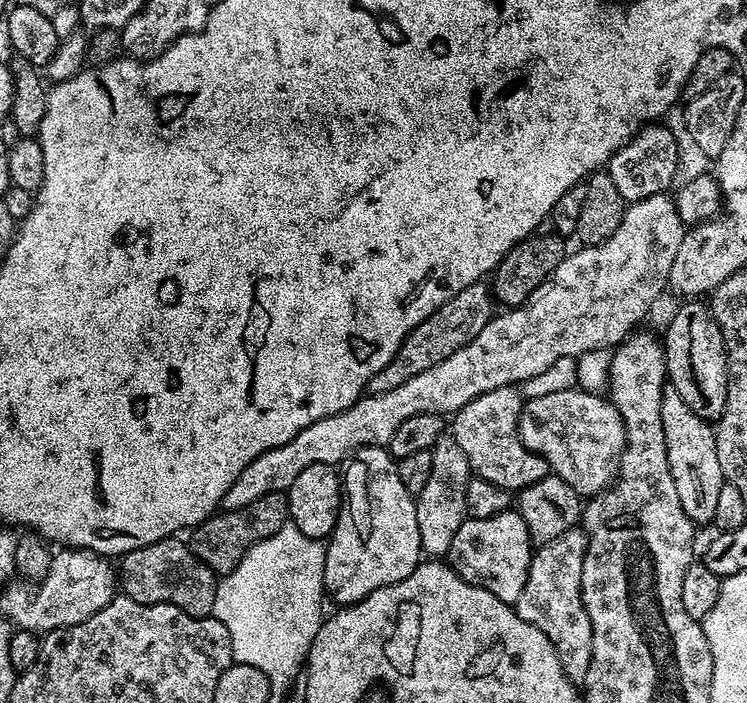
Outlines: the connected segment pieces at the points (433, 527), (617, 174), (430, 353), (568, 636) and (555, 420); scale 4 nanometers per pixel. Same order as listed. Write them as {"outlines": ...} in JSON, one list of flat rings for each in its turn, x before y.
{"outlines":[[[450,434,441,436,431,451,430,479,416,499,415,518,418,521,418,534,421,551,432,558,447,555,453,544,454,535,467,519,466,486,472,479,472,471,466,454]],[[652,122,641,127,635,136,629,138,608,159,606,170,610,178,614,178,614,187,618,189,618,194,622,194,625,202,658,196,673,187,672,179,675,178,676,167,680,164,680,148,676,145,675,134,662,125,660,122]],[[477,282,466,286,466,290,458,290,458,294,450,298,450,302,438,306,434,314,430,314,421,324,414,326,414,330,410,330,402,346,398,346,394,358,390,358,390,362,386,362,386,366,378,370,374,378,370,378,366,389,367,395,377,396,386,394,386,390,398,390,402,382,410,382,410,378,422,374,422,370,430,370,430,366,438,366,438,362,446,362,450,354,474,342,474,338,482,334,482,326,486,326,486,322,490,322,493,315,494,297,487,283]],[[577,527,554,542,541,545,534,553,526,586,514,605,523,621,537,626,550,639,568,680,580,684,589,669,593,654,593,627,581,598,582,562,587,552,587,537]],[[574,387,558,394,542,394,533,400,525,399,520,410,520,441,531,452,543,456,549,469,555,475,561,476,581,497,591,498,609,487,613,479,614,465,624,448,624,419,603,395,583,392]]]}

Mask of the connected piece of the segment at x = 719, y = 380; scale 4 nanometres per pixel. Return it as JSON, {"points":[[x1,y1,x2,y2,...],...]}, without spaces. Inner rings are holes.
{"points":[[704,302,681,303,673,320,666,324,666,330,668,333,662,336,662,347,670,387,678,394,682,394,682,402,686,402,686,406,690,406,694,414,698,414,709,422,719,421,726,406,728,393,728,357,724,355,724,339,720,333,720,327,716,325,716,319,712,317,711,308]]}

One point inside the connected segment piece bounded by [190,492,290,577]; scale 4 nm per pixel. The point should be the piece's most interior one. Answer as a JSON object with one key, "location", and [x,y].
{"location":[222,540]}

